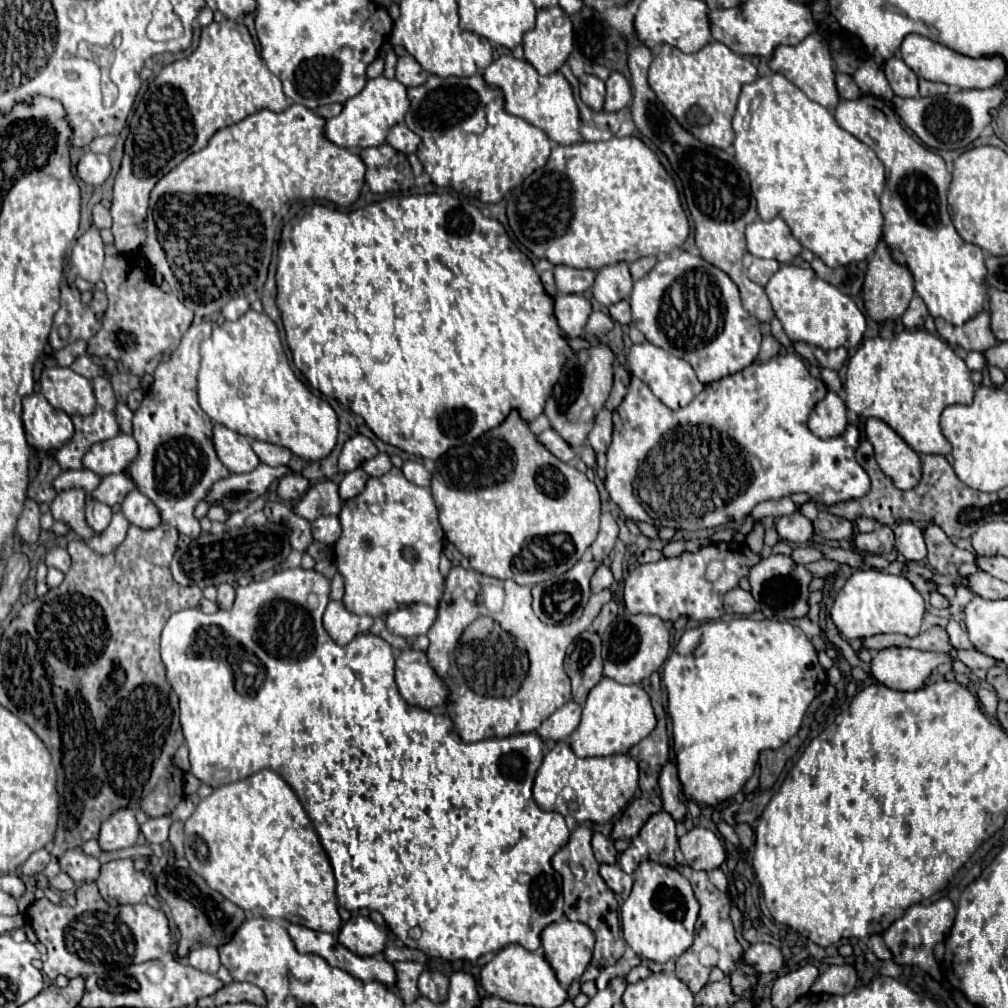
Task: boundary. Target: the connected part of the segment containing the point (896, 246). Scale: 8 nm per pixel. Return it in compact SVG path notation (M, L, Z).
M863 95L857 101L841 99L833 115L845 131L855 135L865 145L869 145L885 167L885 191L881 195L881 213L885 217L883 241L887 243L893 261L905 265L911 271L915 293L925 301L933 317L941 317L947 323L957 327L963 325L963 321L971 319L983 309L983 303L987 297L987 289L985 285L981 285L981 277L985 277L985 263L983 263L981 247L963 241L951 223L949 209L947 209L947 189L949 189L951 173L947 171L943 157L939 153L929 151L921 143L917 143L903 129L899 115L893 111L891 103L877 99L873 95Z

